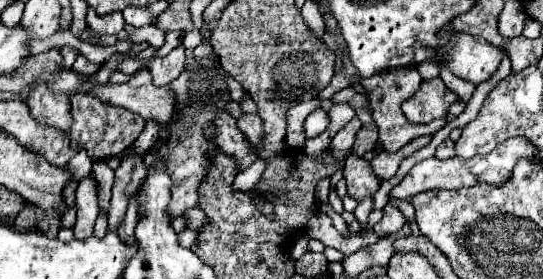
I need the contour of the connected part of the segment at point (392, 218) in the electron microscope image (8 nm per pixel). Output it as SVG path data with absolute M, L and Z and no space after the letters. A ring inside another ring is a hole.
M384 206L384 218L372 228L380 238L384 238L386 234L392 234L392 232L398 232L402 226L404 226L406 218L402 216L402 212L394 206Z

